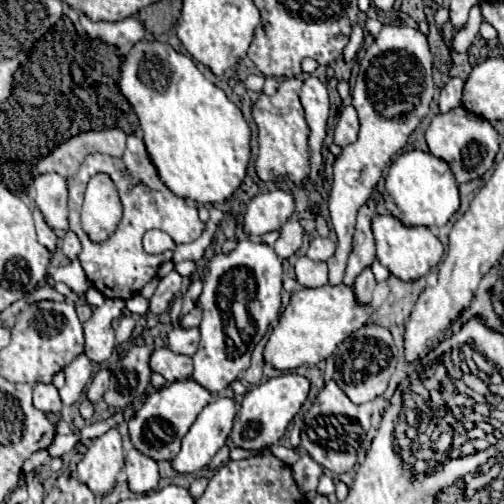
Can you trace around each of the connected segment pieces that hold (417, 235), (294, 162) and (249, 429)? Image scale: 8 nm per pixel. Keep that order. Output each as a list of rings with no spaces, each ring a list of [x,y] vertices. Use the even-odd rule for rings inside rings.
[[[392,214],[376,216],[372,220],[372,232],[374,232],[374,240],[376,240],[376,258],[396,278],[400,278],[404,282],[418,280],[420,276],[424,276],[430,268],[434,268],[440,262],[440,258],[444,254],[444,246],[430,232],[430,228],[426,228],[426,226],[406,226],[398,218],[394,218]]]
[[[286,78],[278,92],[270,98],[260,94],[258,102],[252,108],[252,116],[258,124],[258,160],[256,172],[262,180],[274,180],[274,176],[290,178],[294,184],[302,184],[308,178],[308,126],[304,120],[304,110],[298,100],[302,82],[298,78]]]
[[[286,372],[282,376],[270,378],[268,382],[260,384],[260,386],[250,388],[242,400],[240,412],[234,418],[234,428],[232,428],[230,440],[244,450],[268,448],[268,446],[276,444],[282,438],[290,420],[298,414],[298,410],[306,402],[308,392],[310,392],[310,380],[296,372]]]

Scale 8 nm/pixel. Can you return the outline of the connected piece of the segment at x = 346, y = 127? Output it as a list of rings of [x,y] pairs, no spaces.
[[[346,106],[344,112],[340,114],[340,122],[338,122],[336,132],[334,132],[334,142],[338,146],[354,144],[358,138],[358,132],[360,132],[360,124],[358,124],[356,110],[354,110],[354,106]]]

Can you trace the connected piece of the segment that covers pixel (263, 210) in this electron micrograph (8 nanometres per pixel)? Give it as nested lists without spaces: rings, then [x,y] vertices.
[[[270,190],[252,198],[244,214],[246,234],[266,234],[278,230],[294,212],[294,196],[290,190]]]

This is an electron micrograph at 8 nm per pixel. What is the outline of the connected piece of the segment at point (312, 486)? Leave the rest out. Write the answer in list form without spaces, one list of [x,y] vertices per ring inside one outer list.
[[[300,452],[298,462],[292,464],[292,476],[307,500],[316,498],[316,494],[318,494],[316,488],[318,488],[322,474],[324,474],[324,468],[320,464],[316,464],[306,452]]]

